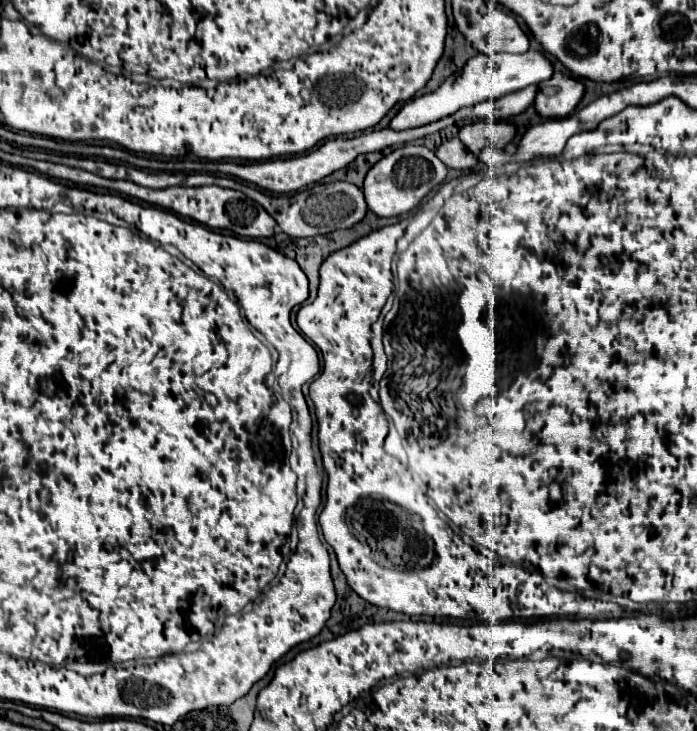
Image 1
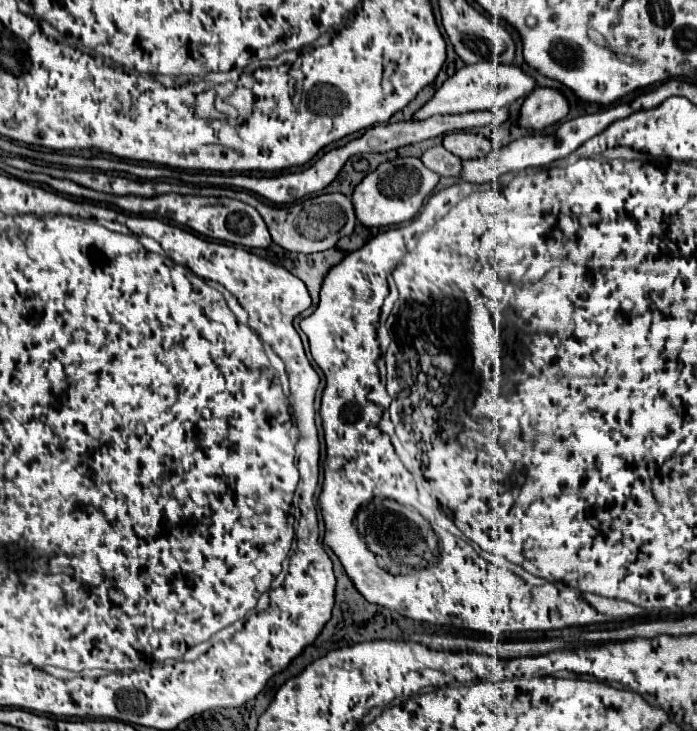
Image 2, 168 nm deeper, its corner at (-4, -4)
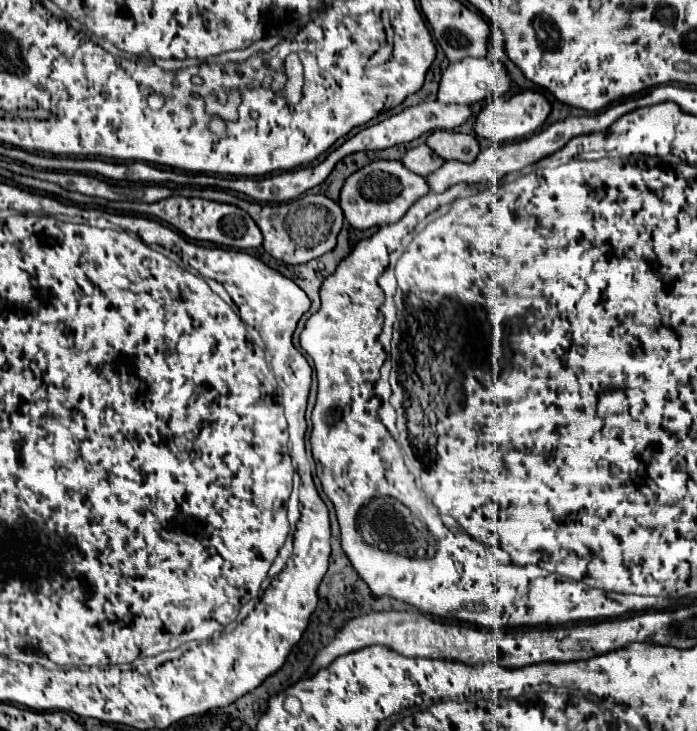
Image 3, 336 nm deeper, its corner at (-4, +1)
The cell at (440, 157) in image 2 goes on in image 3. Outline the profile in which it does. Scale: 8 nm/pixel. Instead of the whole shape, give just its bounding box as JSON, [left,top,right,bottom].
[402,145,444,177]

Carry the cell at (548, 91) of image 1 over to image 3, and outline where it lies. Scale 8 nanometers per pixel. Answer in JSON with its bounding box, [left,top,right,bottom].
[474,91,550,143]

